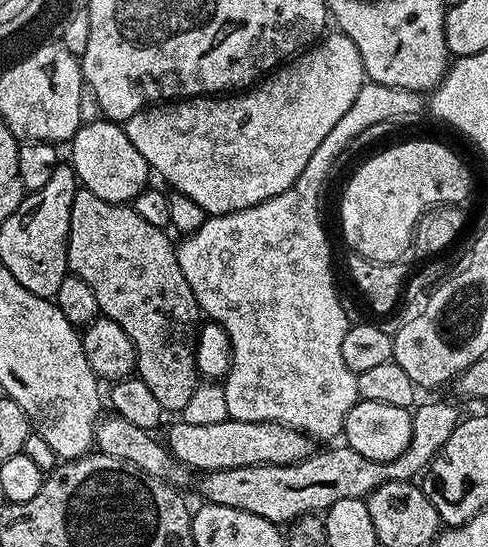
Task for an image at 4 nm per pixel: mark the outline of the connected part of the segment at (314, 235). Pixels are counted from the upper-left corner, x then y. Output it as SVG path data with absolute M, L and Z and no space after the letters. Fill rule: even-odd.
M365 82L364 87L358 89L358 97L354 97L354 105L350 105L350 109L346 109L346 114L339 119L338 125L334 125L334 129L330 129L330 133L326 133L322 145L318 145L318 149L314 149L314 157L310 157L310 161L306 161L306 169L302 169L298 181L294 181L294 185L290 189L286 189L286 193L278 193L250 209L242 209L234 213L213 215L205 218L204 224L199 229L194 233L183 236L179 240L176 256L178 257L178 265L182 265L182 277L186 277L186 285L190 285L201 312L211 322L219 323L220 328L226 333L226 337L230 337L232 368L228 370L227 376L222 383L229 419L254 421L255 423L281 423L287 427L294 428L295 431L303 431L305 435L316 441L319 441L319 439L332 439L335 435L337 438L343 432L346 413L350 413L352 406L360 399L360 394L356 384L357 372L349 369L346 361L342 361L342 337L346 337L350 322L342 311L342 306L339 305L342 295L340 291L336 292L336 279L332 276L332 251L328 248L328 235L324 232L323 221L320 220L320 190L323 189L324 182L327 181L328 174L331 173L332 166L336 163L336 158L363 131L368 131L371 127L378 126L379 123L388 123L391 119L414 118L423 107L424 110L426 107L425 100L423 103L420 99L423 98L419 91L407 91L406 89L398 89L390 85L382 85L381 83Z

